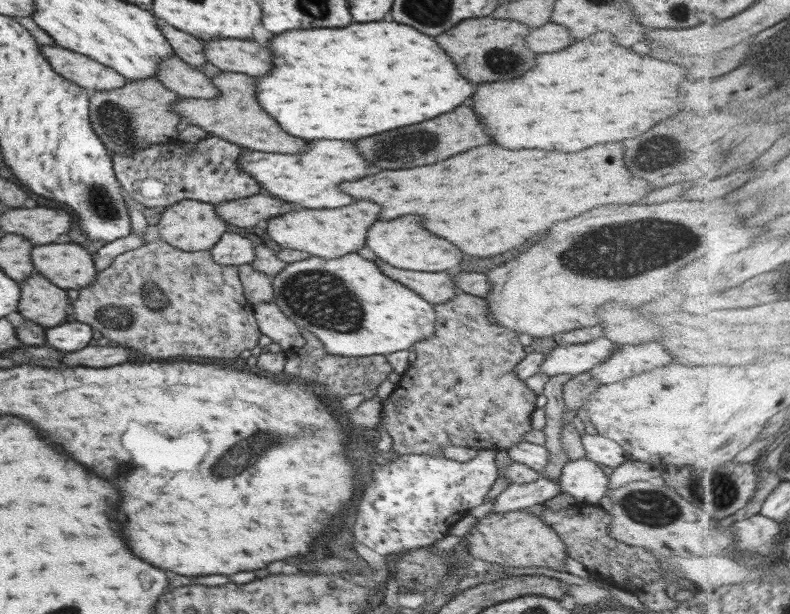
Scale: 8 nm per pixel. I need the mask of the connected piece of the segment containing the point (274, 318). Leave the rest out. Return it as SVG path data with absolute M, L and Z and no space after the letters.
M272 301L251 306L260 334L265 334L271 342L279 344L282 350L287 352L305 344L301 330L283 312L279 312L279 308Z

